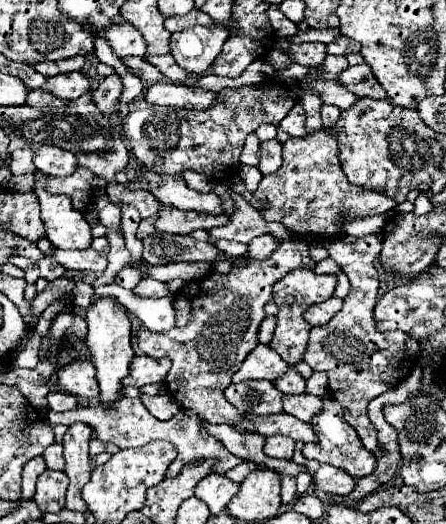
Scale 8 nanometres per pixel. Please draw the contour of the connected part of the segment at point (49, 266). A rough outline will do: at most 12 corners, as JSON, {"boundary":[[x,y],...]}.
{"boundary":[[50,257],[40,259],[40,277],[46,281],[62,277],[66,271]]}

